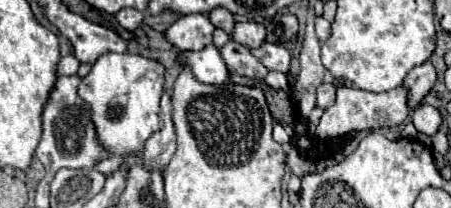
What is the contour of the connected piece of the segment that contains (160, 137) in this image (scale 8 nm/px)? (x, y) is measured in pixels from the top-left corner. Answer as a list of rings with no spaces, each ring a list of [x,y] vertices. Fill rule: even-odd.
[[[165,92],[161,98],[161,120],[163,120],[163,128],[145,142],[143,162],[145,162],[145,168],[149,168],[149,170],[151,168],[163,170],[169,164],[171,156],[175,154],[173,102],[169,98],[169,92]]]

